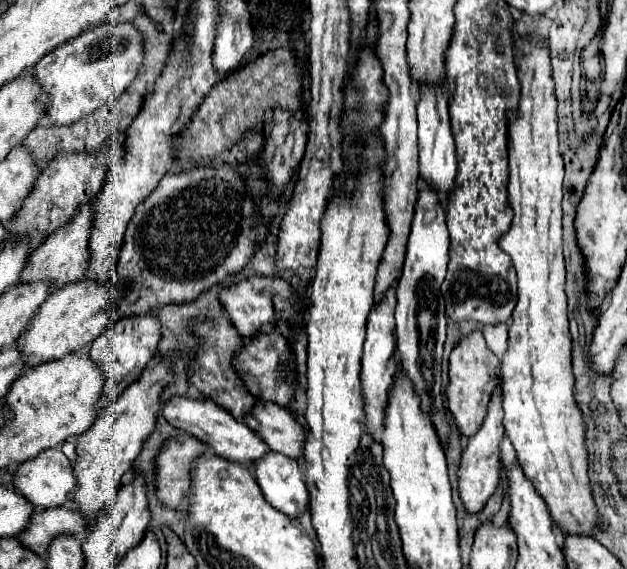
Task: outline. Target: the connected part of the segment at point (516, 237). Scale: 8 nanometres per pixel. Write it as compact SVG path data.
M523 38L525 58L517 62L521 82L521 104L519 114L511 116L509 122L509 198L515 210L511 230L499 240L503 252L507 252L515 264L519 278L519 298L509 324L509 348L501 360L503 380L503 426L511 440L523 474L531 480L535 490L547 502L553 522L565 536L591 536L597 526L599 514L591 492L587 468L589 452L585 444L585 420L581 406L573 396L575 378L571 364L571 334L567 318L567 296L565 296L565 264L563 264L563 242L561 242L561 186L563 186L563 158L557 140L557 100L555 86L551 80L549 48L541 38Z

